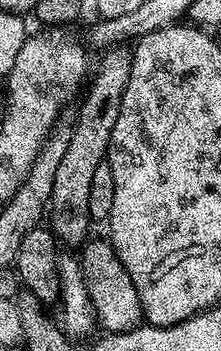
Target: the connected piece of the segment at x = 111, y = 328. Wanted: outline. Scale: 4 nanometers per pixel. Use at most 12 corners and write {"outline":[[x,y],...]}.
{"outline":[[107,238],[78,255],[96,322],[108,333],[145,322],[126,265]]}

